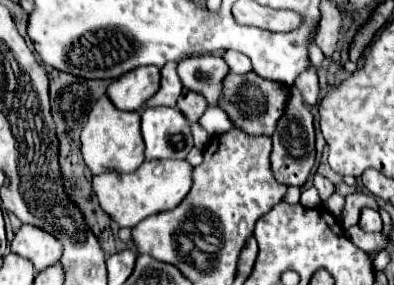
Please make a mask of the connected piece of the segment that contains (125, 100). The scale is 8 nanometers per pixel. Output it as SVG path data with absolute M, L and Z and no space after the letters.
M156 65L138 67L108 85L106 95L120 111L138 111L160 87L160 69Z

